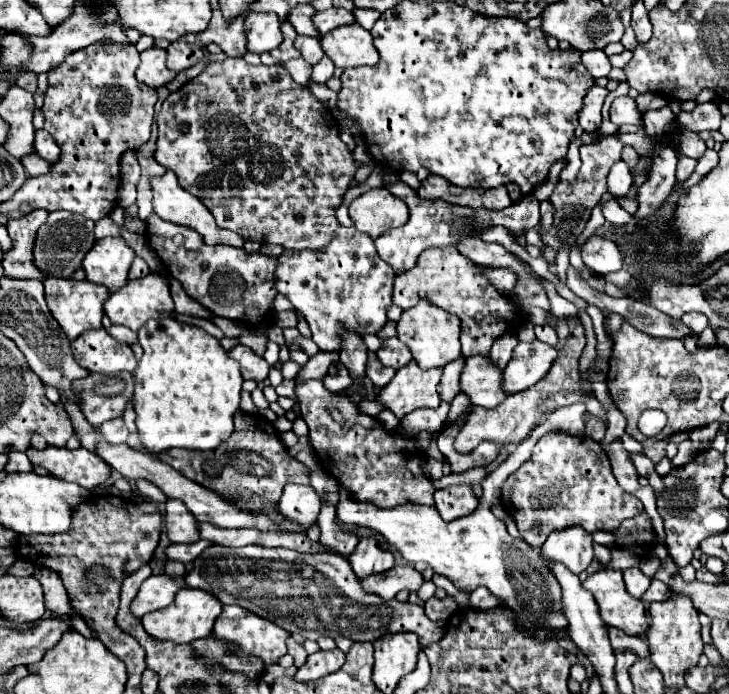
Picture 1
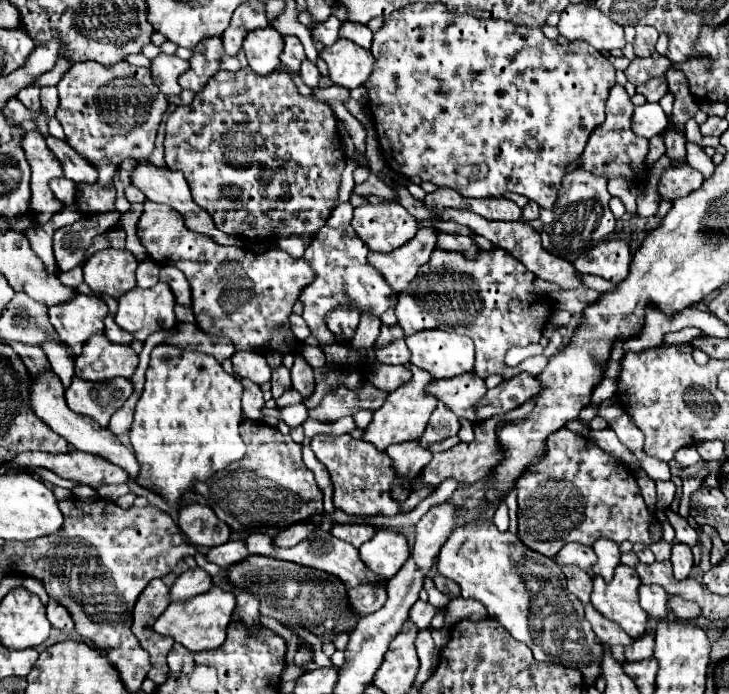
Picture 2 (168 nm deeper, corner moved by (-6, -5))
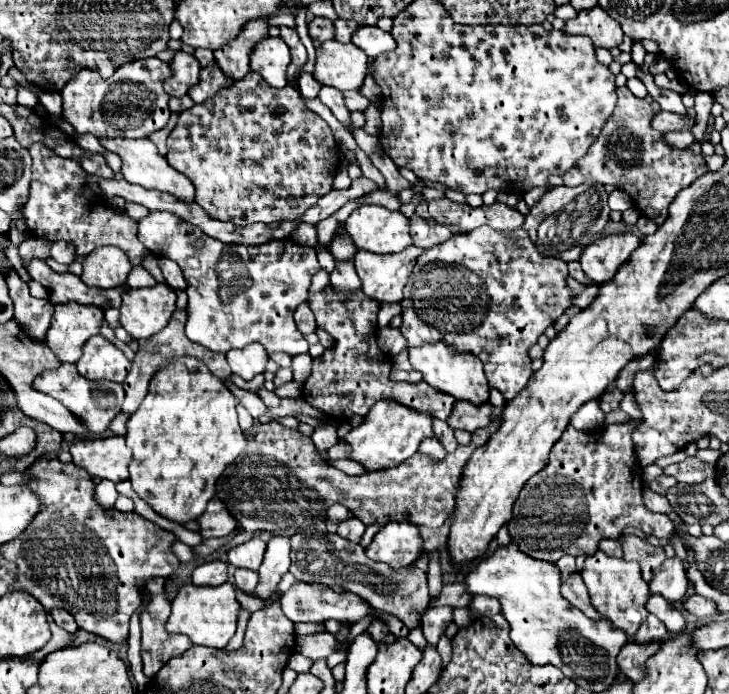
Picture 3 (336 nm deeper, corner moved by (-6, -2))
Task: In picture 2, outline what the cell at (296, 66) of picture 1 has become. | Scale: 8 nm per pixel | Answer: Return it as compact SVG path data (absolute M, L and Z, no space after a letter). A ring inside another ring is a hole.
M333 85L326 89L316 87L312 89L312 92L316 99L323 102L330 102L331 100L335 99L345 103L345 100L347 100L347 98L350 96L348 89L339 87L337 85Z

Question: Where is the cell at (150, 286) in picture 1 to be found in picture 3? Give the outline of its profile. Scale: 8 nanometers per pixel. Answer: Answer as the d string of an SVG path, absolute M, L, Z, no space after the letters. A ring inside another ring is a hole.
M169 285L129 289L123 295L121 325L133 339L159 333L175 311L175 291Z

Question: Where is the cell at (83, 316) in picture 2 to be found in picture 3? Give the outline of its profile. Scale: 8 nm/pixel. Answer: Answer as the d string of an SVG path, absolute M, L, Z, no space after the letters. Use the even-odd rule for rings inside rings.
M55 305L51 327L45 333L45 345L61 363L75 363L81 357L85 341L99 333L103 311L93 305Z

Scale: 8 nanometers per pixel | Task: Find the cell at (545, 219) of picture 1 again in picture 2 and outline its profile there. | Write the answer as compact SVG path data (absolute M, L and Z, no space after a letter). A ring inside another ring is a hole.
M441 2L409 4L389 14L385 18L383 28L373 36L371 52L377 58L377 68L363 86L367 88L369 104L371 110L375 112L373 122L383 150L383 160L395 174L403 174L407 178L419 176L421 180L433 182L439 188L441 186L453 188L469 198L487 198L487 196L503 196L505 192L519 192L547 210L553 210L555 206L557 190L565 176L565 168L583 152L593 128L605 120L605 100L609 90L615 86L615 68L611 66L611 62L583 40L569 42L569 46L561 46L559 42L547 40L541 28L529 30L525 26L509 24L505 20L479 20L475 16L457 16L455 12L449 12Z

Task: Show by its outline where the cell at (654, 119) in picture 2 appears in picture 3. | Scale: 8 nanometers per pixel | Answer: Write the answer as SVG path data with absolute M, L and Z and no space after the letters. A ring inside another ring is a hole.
M661 111L661 113L657 113L655 119L653 119L653 129L661 131L661 133L667 133L667 131L691 131L695 123L697 123L695 117Z

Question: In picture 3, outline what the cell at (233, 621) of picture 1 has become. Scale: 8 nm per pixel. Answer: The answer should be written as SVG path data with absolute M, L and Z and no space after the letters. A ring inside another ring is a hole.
M235 569L235 587L241 589L243 593L253 593L255 591L255 585L257 585L257 571L251 571L251 569Z

